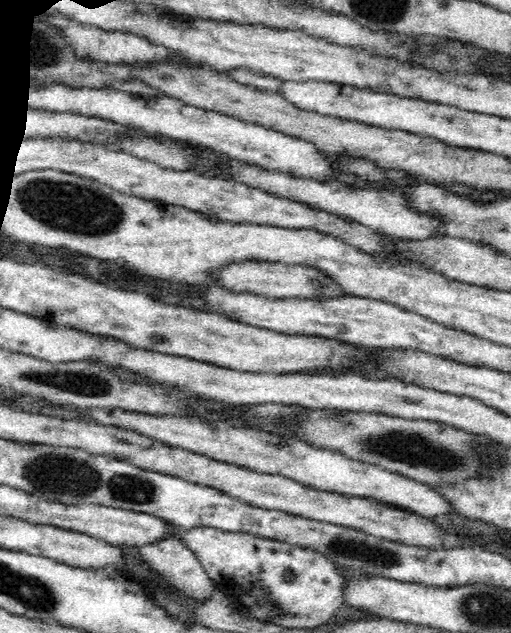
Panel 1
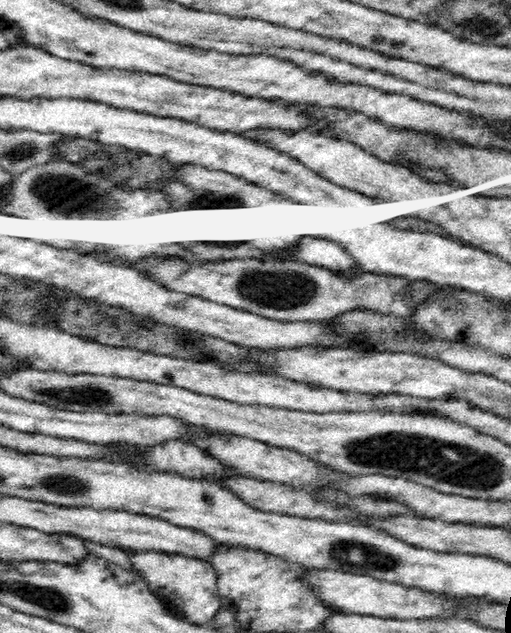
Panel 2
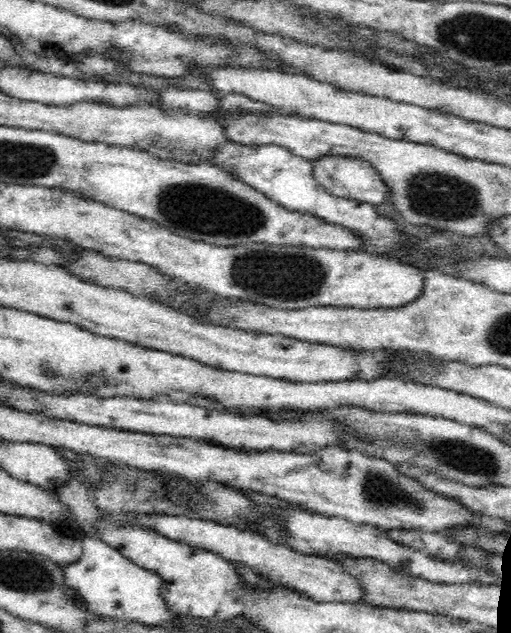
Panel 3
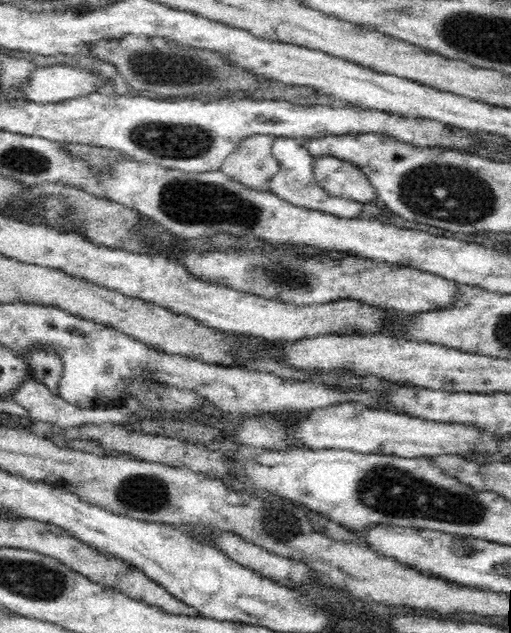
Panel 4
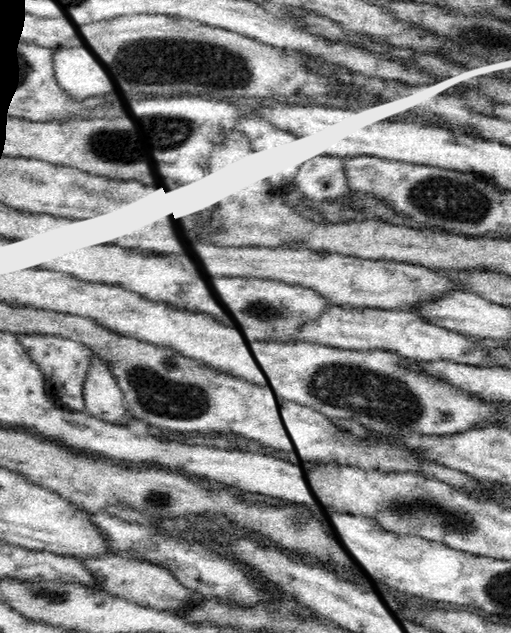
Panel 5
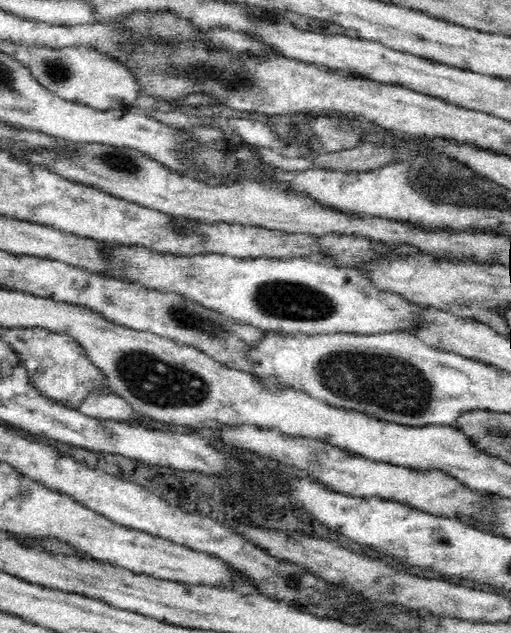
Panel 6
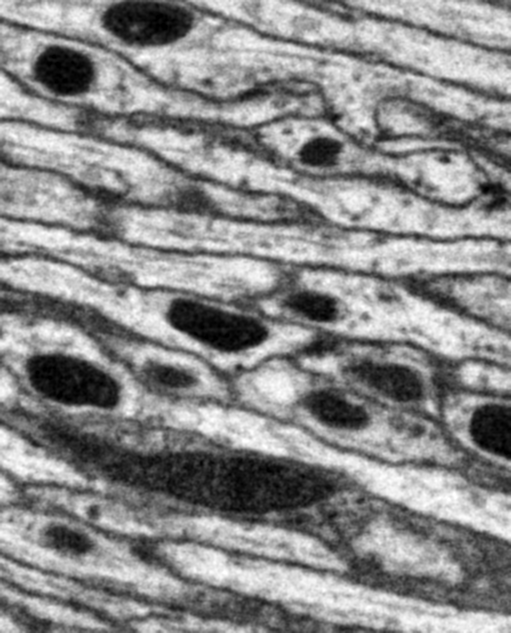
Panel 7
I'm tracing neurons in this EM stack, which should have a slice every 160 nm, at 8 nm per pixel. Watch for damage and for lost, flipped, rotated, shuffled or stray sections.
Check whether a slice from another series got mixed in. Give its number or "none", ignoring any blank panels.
none

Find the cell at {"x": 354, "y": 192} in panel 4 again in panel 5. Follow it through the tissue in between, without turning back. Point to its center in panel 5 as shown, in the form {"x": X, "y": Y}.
{"x": 324, "y": 179}

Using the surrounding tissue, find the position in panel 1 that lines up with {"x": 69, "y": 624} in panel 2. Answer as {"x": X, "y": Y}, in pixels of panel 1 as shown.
{"x": 69, "y": 619}

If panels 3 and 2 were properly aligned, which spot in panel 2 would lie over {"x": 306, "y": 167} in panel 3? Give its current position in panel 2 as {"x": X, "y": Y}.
{"x": 305, "y": 155}

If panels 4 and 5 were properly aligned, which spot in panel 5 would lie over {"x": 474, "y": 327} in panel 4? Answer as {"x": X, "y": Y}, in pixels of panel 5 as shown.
{"x": 471, "y": 339}

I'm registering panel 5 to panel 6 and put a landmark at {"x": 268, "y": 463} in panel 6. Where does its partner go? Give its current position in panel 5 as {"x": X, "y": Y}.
{"x": 278, "y": 464}

